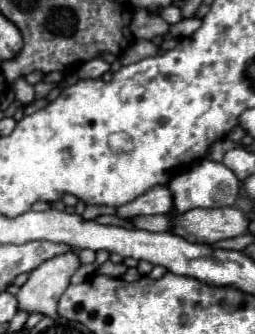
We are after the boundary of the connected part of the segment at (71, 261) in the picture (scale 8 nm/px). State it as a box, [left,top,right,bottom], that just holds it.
[17,250,81,318]

